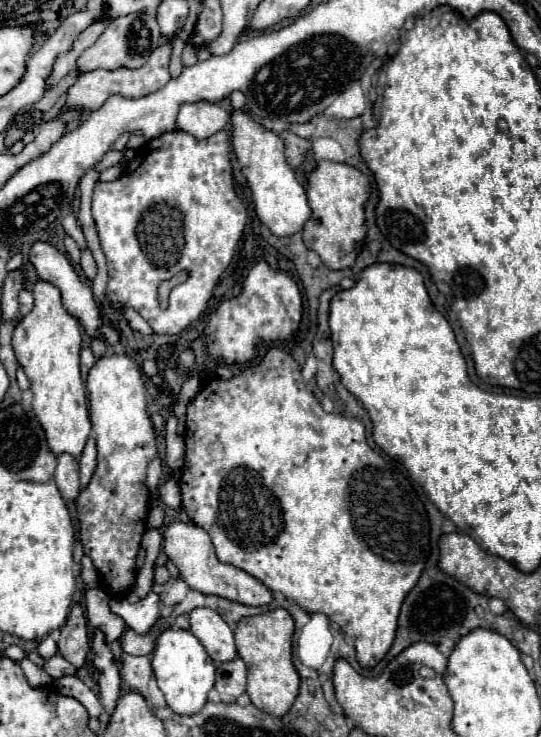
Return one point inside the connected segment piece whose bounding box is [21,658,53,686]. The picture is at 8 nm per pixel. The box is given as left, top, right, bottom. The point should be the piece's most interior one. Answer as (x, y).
(35, 674)

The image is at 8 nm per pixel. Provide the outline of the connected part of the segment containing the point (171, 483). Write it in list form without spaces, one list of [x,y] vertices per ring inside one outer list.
[[[167,480],[165,484],[161,484],[157,488],[157,496],[159,500],[163,500],[167,506],[171,508],[179,508],[181,506],[181,500],[179,500],[179,488],[177,488],[177,480]]]

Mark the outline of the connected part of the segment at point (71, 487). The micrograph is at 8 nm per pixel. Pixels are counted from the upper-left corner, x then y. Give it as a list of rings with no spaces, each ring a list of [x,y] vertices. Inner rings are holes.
[[[63,452],[59,456],[59,464],[55,468],[55,484],[65,500],[73,500],[79,494],[79,472],[77,472],[77,460]]]

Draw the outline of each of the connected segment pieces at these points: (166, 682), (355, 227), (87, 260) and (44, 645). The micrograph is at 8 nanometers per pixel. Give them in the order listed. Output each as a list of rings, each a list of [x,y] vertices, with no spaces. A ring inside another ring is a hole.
[[[167,628],[157,634],[153,640],[151,652],[153,676],[157,680],[159,690],[163,692],[167,706],[175,714],[195,714],[207,702],[207,694],[215,684],[215,662],[209,658],[201,642],[189,632],[181,628]]]
[[[317,160],[315,168],[307,172],[307,200],[311,206],[311,218],[303,226],[303,242],[309,250],[317,252],[323,264],[331,270],[341,270],[353,264],[359,242],[365,238],[365,202],[369,198],[369,180],[355,166],[331,160]]]
[[[85,250],[85,252],[81,254],[81,268],[83,268],[83,274],[85,274],[89,280],[95,278],[97,266],[95,266],[95,260],[93,260],[93,256],[91,256],[89,250]]]
[[[43,638],[43,640],[39,642],[39,646],[37,646],[37,652],[39,652],[39,656],[43,656],[45,660],[51,658],[53,654],[57,654],[57,644],[55,644],[55,640]]]

